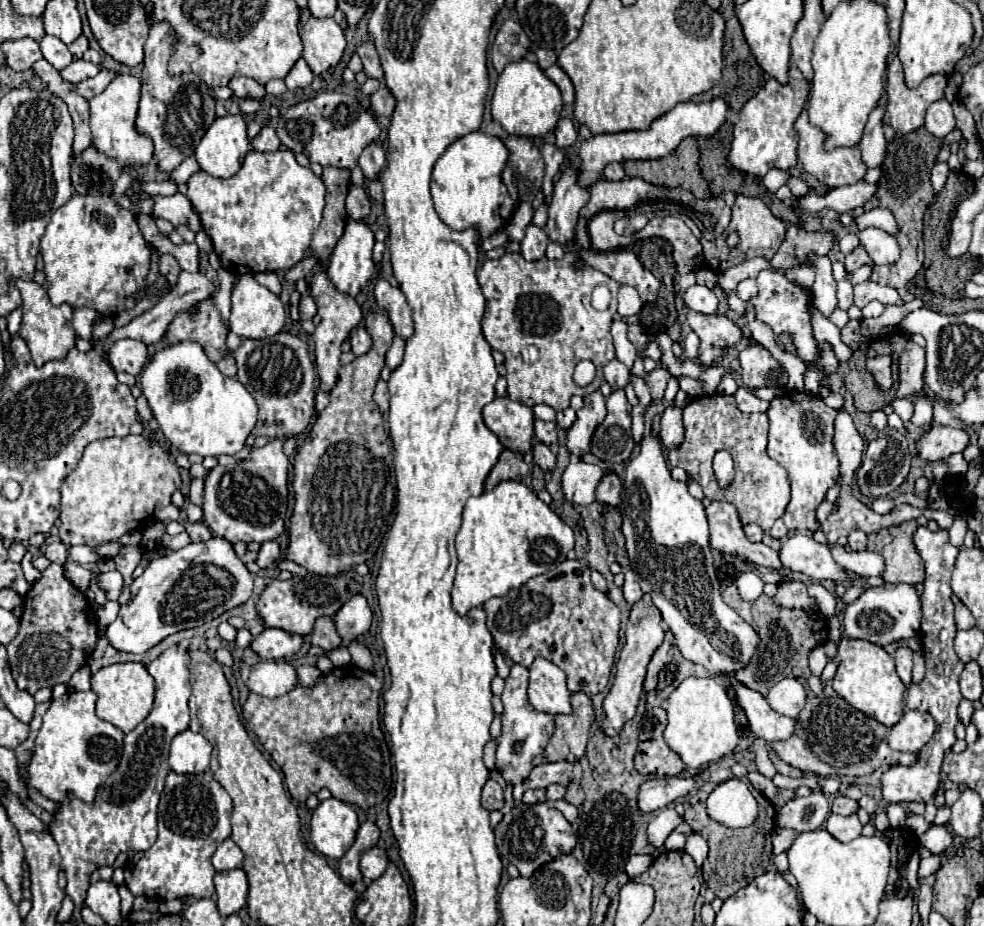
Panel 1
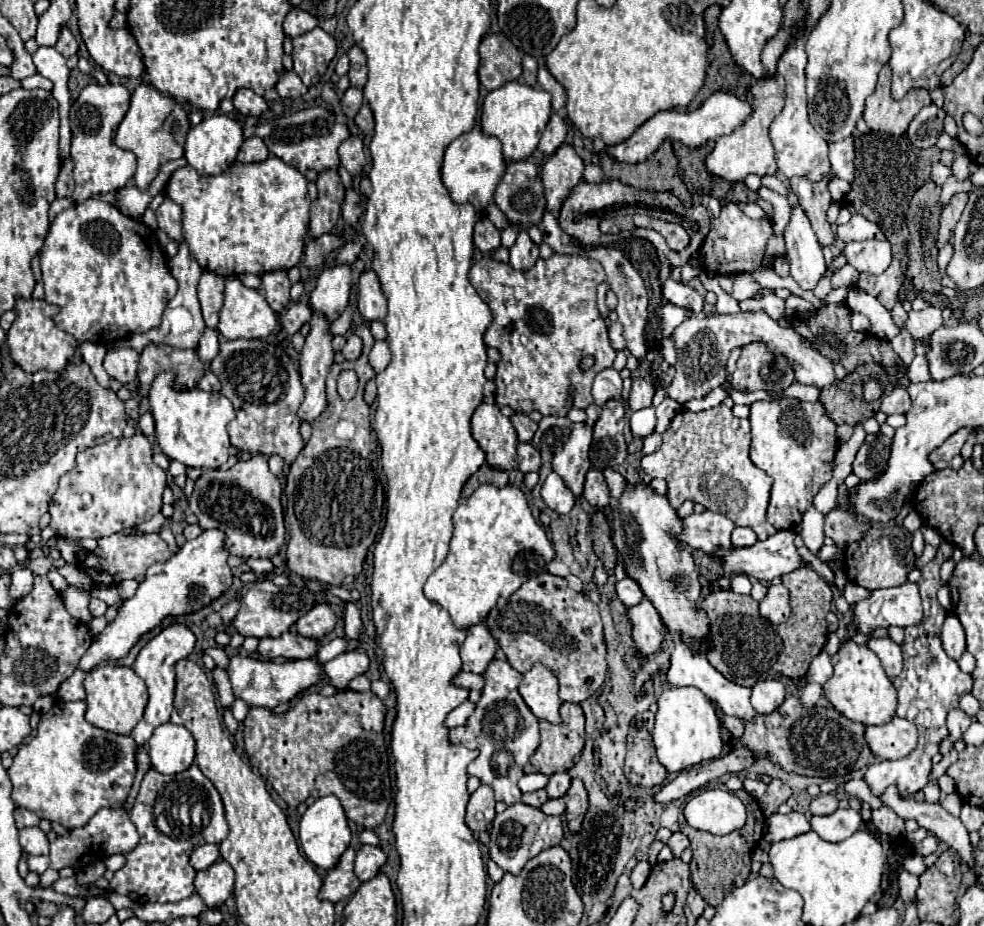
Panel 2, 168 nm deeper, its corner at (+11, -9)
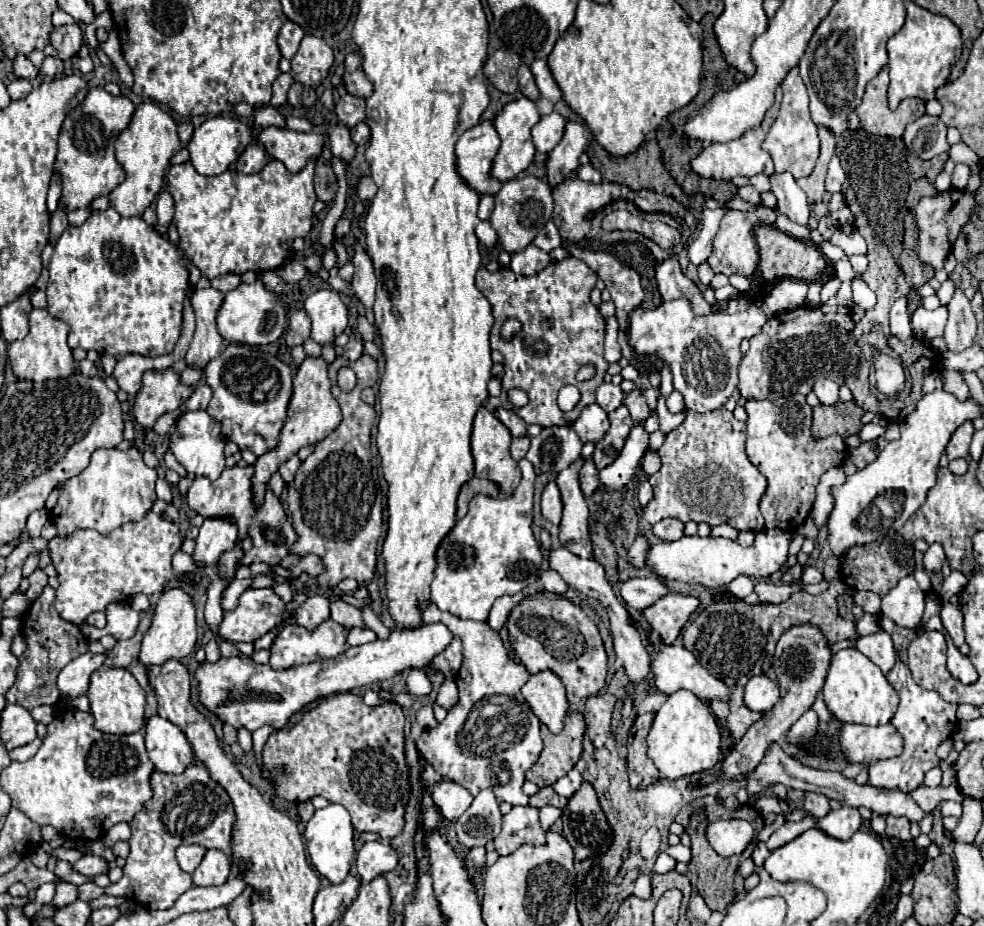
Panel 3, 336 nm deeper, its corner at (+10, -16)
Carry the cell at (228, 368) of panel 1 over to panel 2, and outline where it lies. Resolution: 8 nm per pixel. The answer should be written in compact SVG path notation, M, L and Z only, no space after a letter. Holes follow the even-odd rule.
M207 371L207 373L199 379L197 389L203 389L203 391L219 391L221 385L219 385L219 379L217 379L211 371Z

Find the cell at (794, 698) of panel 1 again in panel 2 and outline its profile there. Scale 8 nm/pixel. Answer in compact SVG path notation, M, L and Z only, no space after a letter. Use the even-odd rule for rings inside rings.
M777 679L757 681L751 689L751 705L757 713L771 713L775 711L785 699L785 687Z

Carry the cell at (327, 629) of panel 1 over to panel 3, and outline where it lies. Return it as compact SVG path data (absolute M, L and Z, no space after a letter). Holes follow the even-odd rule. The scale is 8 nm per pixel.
M308 596L308 600L294 612L296 624L302 628L316 628L330 618L330 600L324 596Z

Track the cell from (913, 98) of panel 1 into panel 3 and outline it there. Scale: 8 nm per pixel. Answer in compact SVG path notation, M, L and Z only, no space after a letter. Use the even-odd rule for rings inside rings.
M884 68L872 82L868 82L866 94L862 98L862 104L856 108L856 114L866 132L888 138L902 138L906 124L924 116L926 108L920 98L910 98L908 108L890 110L886 90L888 90L888 68Z

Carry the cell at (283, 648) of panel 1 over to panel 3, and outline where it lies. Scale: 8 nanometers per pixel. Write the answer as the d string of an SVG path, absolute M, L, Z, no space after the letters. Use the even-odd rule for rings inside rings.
M334 620L322 622L316 630L306 630L298 624L294 624L294 622L288 622L288 624L282 626L280 634L276 636L276 640L270 648L270 654L272 654L270 666L274 670L284 670L284 668L290 668L290 666L296 666L296 664L310 664L310 662L316 662L316 660L334 658L348 648L346 636L348 636L348 630L340 624L336 624Z

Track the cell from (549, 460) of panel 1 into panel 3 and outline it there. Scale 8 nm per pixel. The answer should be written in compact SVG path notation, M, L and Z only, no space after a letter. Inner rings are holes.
M524 436L524 438L512 438L510 450L512 450L512 458L514 458L516 462L520 462L520 460L526 456L528 444L530 444L530 438L528 438L528 436Z

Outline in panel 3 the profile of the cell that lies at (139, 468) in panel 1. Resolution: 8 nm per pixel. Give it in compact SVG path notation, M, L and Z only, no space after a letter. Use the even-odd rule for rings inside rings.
M132 446L128 450L96 450L88 468L62 486L58 504L52 510L52 522L58 528L58 536L72 536L82 528L94 528L102 536L108 536L120 524L142 520L156 502L156 470L148 468L142 460L142 452Z

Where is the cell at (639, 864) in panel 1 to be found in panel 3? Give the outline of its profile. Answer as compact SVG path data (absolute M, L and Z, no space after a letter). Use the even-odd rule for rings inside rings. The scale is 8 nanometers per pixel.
M640 874L634 882L634 894L638 898L648 898L652 894L652 884L650 884L650 874Z

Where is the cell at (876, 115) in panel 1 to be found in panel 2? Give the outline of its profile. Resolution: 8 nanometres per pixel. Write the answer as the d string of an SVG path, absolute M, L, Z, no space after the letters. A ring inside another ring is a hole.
M853 137L845 141L835 141L829 143L829 161L831 161L831 173L839 179L853 181L853 159L855 159L855 147L853 147Z

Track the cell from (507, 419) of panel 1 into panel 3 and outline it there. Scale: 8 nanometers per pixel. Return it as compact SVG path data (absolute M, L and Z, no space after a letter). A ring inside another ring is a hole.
M482 406L476 412L474 428L472 428L472 456L474 456L474 476L476 478L488 478L500 486L500 490L510 496L516 486L520 484L520 468L510 456L510 442L512 434L508 428L490 412L486 406Z

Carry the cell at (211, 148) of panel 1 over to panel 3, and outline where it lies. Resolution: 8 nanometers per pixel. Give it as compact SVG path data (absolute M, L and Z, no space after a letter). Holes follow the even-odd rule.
M214 116L214 118L208 118L200 128L194 130L186 148L190 152L190 164L196 168L198 174L218 176L218 174L226 172L234 160L238 160L238 156L244 152L244 148L250 142L252 142L252 132L246 124L242 124L236 118Z

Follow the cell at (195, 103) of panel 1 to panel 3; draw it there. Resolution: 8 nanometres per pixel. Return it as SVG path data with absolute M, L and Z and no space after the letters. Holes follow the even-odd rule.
M142 102L142 106L136 108L130 120L130 126L116 138L114 148L116 160L126 172L126 182L122 182L110 192L110 204L122 216L142 216L142 212L156 200L158 192L164 186L166 170L170 168L170 158L182 150L178 126L174 118L168 112L164 112L158 104Z

